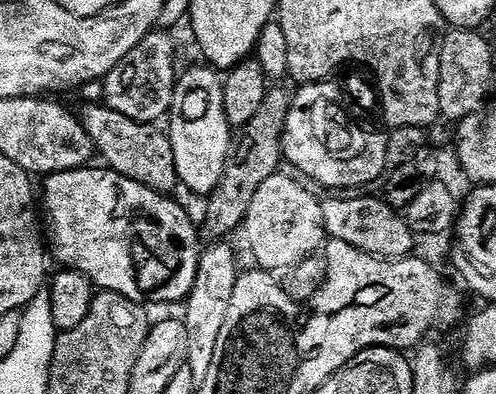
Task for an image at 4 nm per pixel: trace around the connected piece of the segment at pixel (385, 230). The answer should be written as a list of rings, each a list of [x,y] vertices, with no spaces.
[[[365,193],[358,199],[325,199],[323,209],[323,225],[326,236],[330,240],[337,239],[338,244],[346,243],[368,255],[376,255],[379,259],[404,259],[410,254],[415,240],[415,232],[399,211],[387,203],[384,198],[368,199]]]

